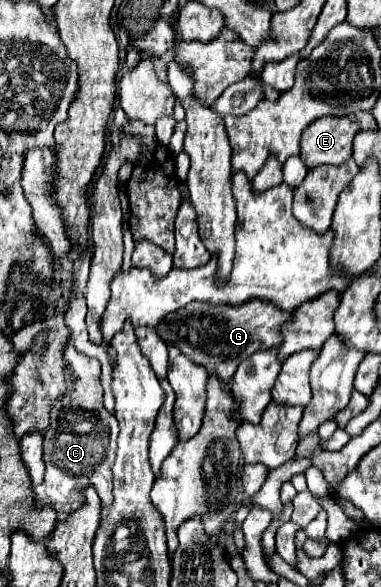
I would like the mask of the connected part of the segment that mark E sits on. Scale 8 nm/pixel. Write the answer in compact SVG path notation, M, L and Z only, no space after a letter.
M320 117L300 139L300 159L308 169L318 165L340 165L352 155L356 127L352 117Z

